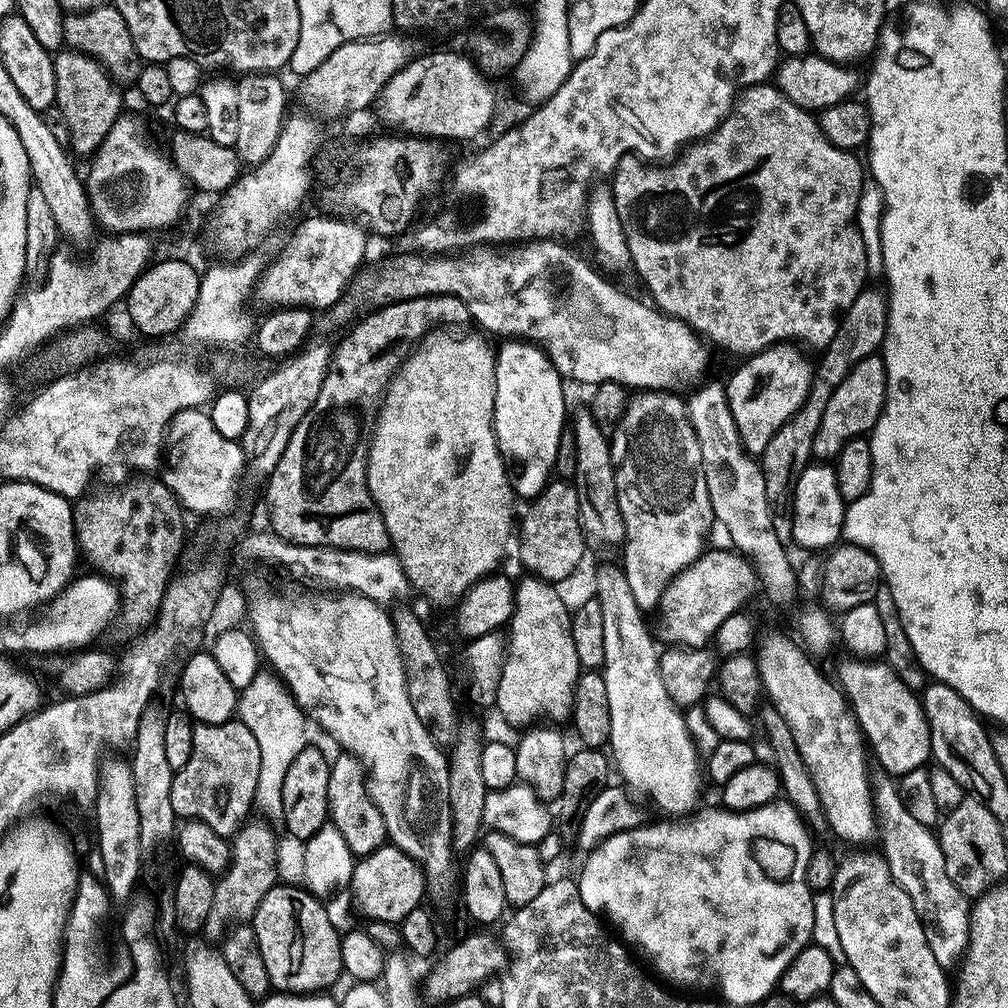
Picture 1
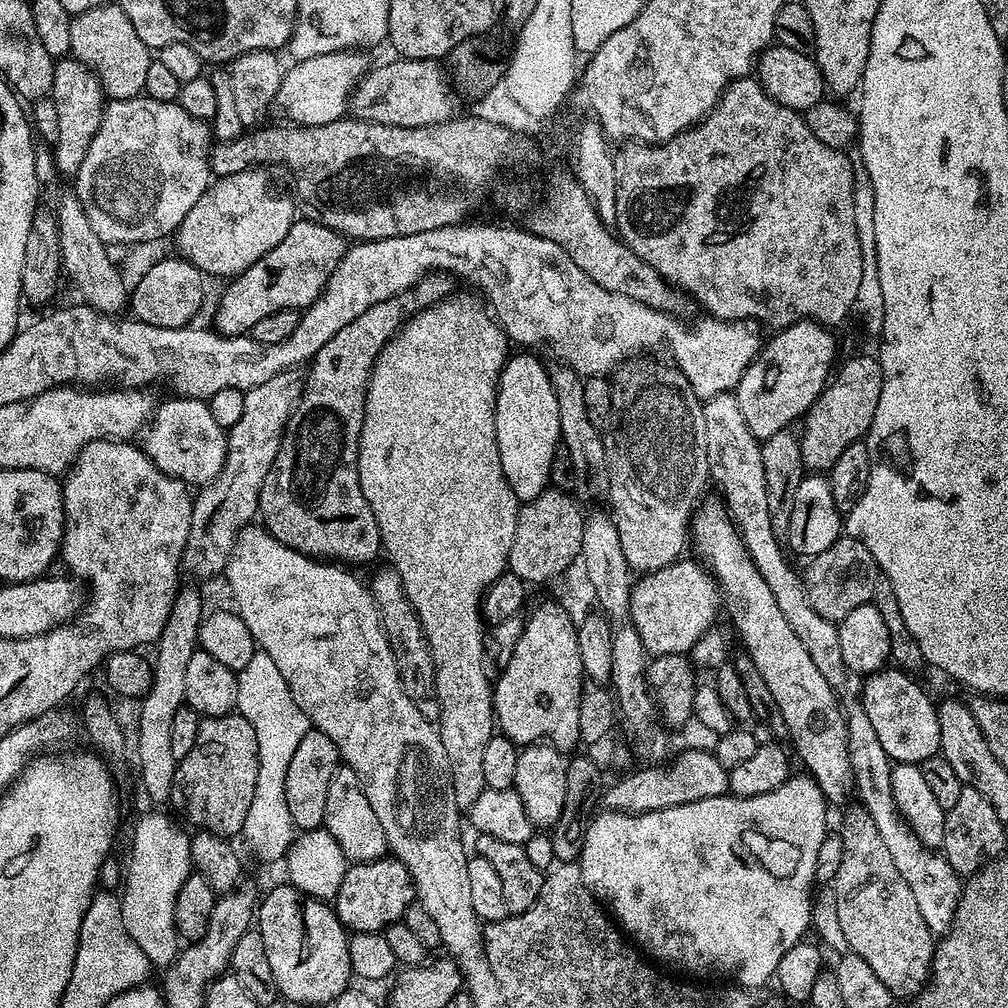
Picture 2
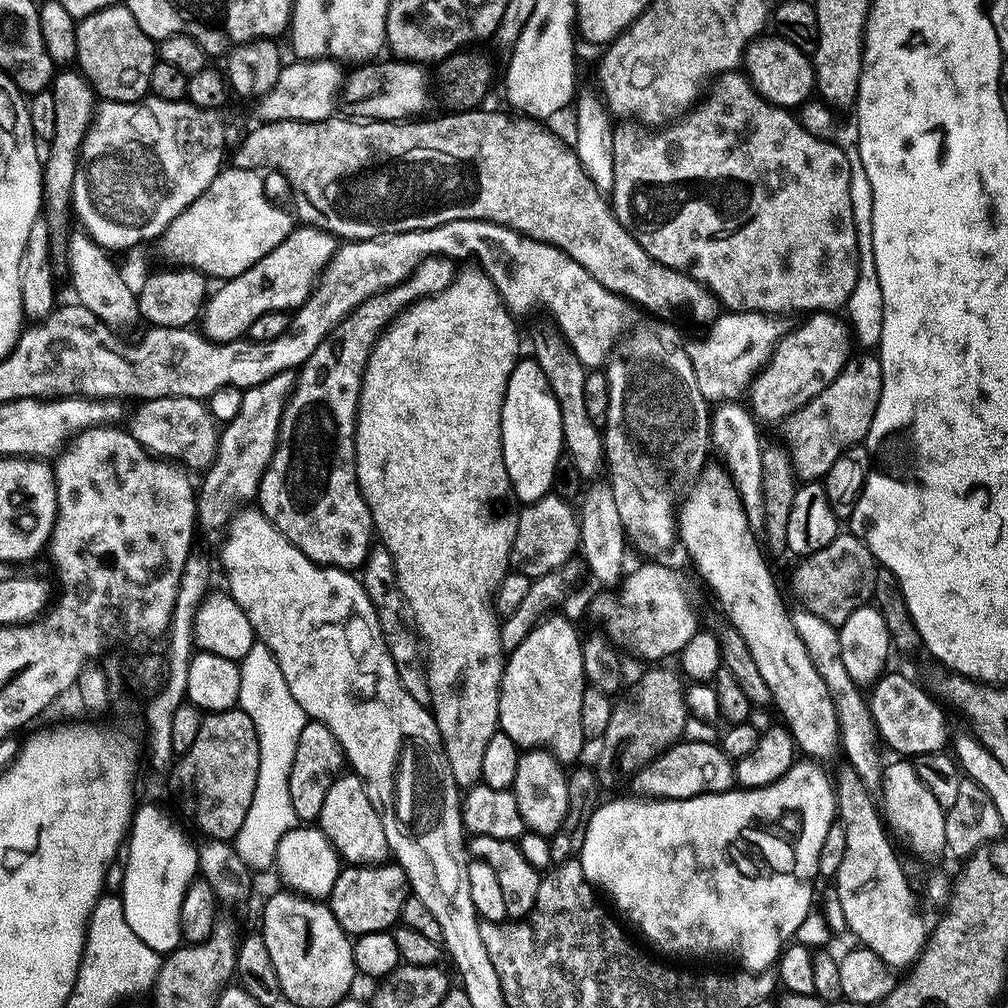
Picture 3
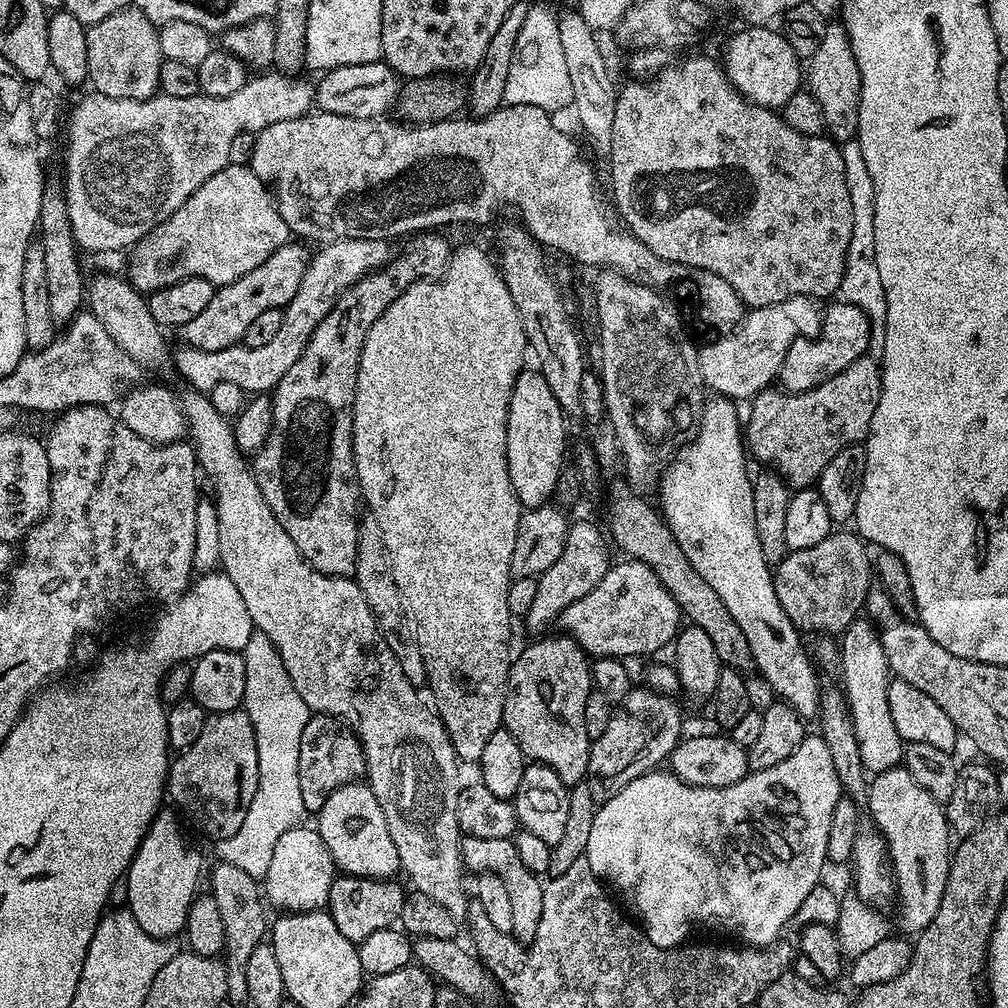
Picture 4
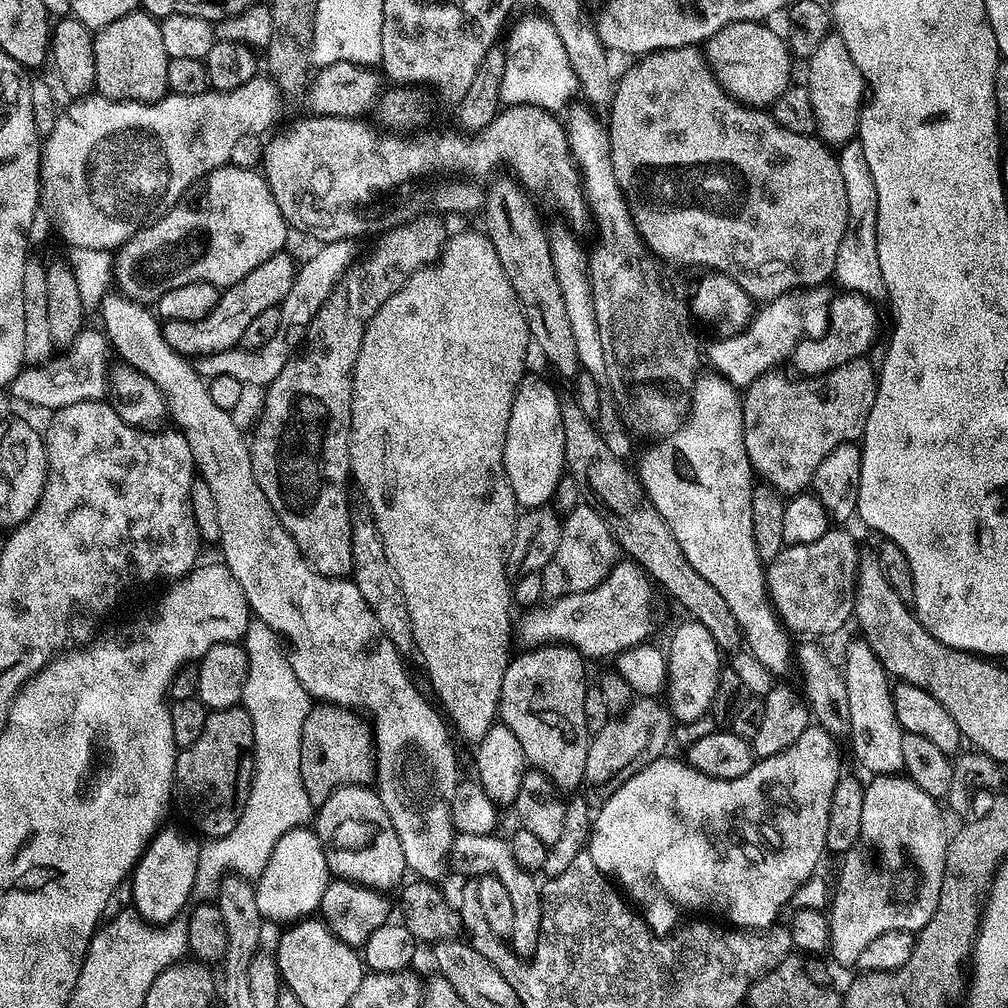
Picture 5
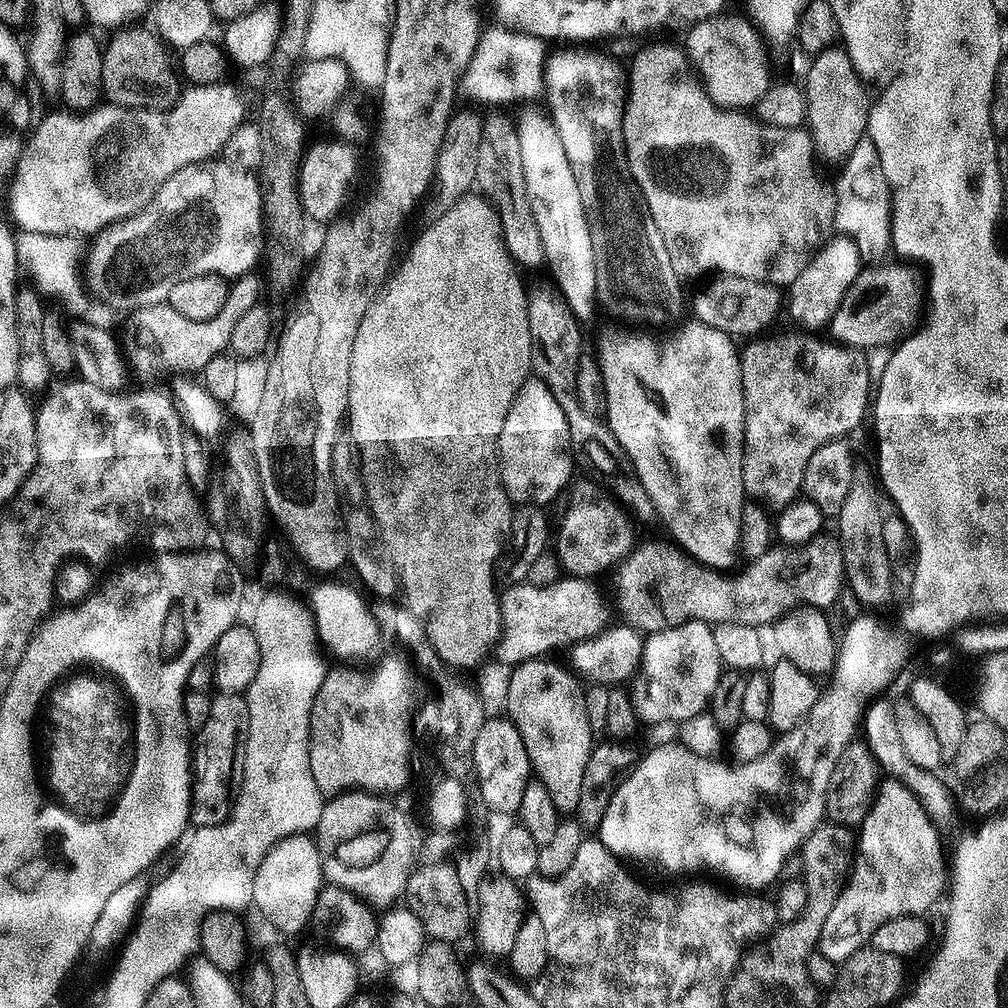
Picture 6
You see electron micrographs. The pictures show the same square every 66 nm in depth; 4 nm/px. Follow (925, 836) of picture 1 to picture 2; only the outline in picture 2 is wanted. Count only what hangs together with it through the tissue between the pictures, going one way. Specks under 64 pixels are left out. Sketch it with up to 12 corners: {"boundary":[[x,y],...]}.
{"boundary":[[859,695],[843,697],[852,780],[933,937],[962,878],[898,810],[894,761]]}

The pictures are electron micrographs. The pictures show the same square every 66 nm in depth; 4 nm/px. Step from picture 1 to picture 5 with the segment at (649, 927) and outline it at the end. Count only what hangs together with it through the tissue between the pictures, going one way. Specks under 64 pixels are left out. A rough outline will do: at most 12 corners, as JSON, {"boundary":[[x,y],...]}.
{"boundary":[[837,737],[655,760],[586,851],[648,916],[767,930],[825,855]]}

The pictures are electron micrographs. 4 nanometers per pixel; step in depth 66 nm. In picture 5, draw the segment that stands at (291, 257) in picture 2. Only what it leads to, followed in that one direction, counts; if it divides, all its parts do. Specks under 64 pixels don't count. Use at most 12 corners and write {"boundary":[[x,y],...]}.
{"boundary":[[275,252],[194,322],[167,321],[187,358],[237,347],[250,321],[290,294],[297,265]]}

